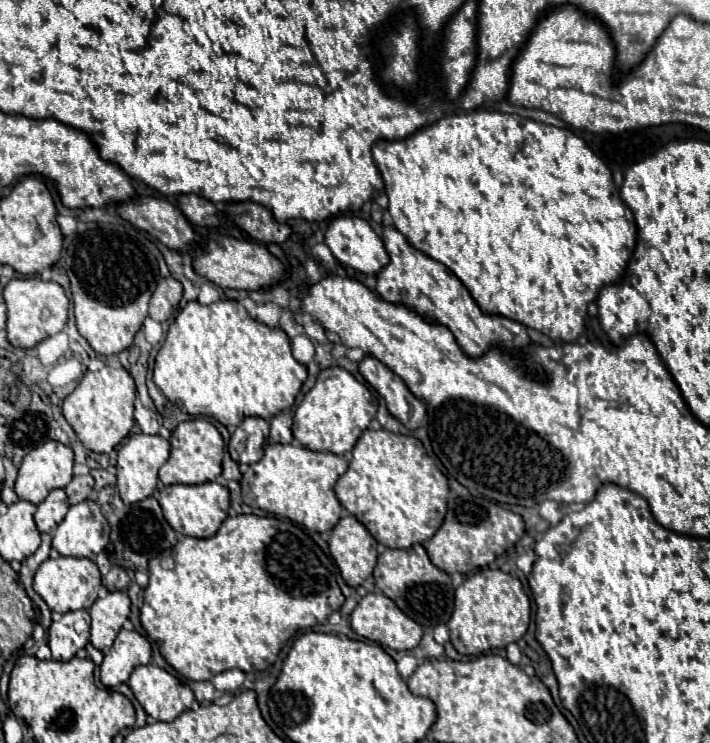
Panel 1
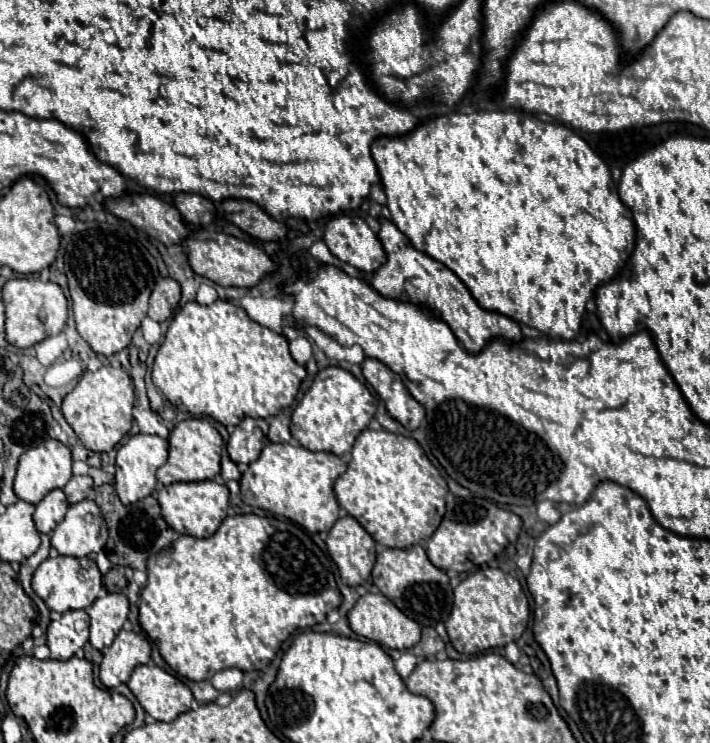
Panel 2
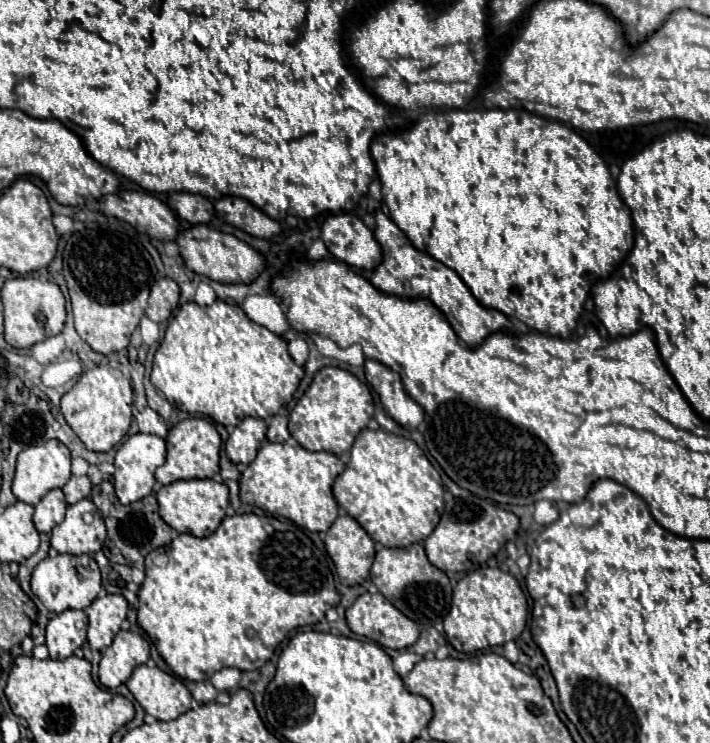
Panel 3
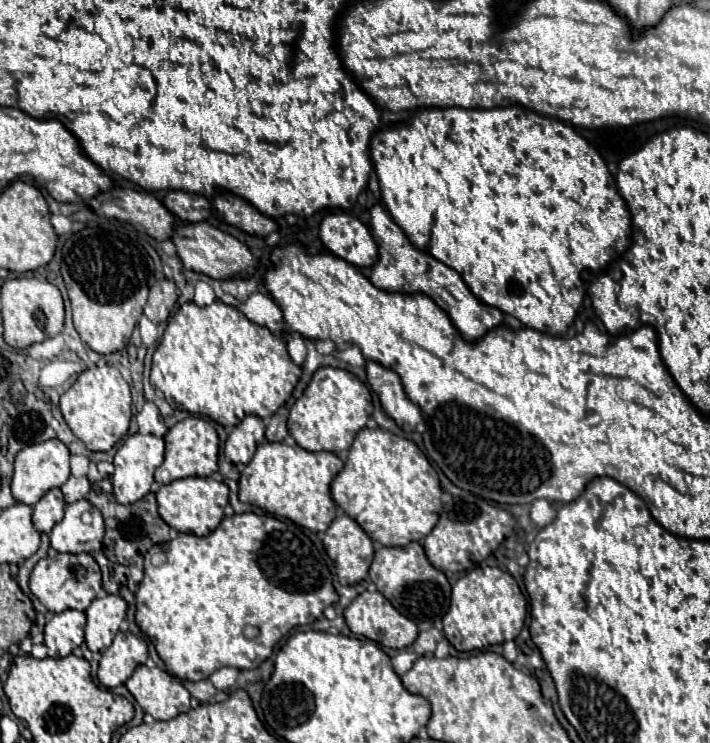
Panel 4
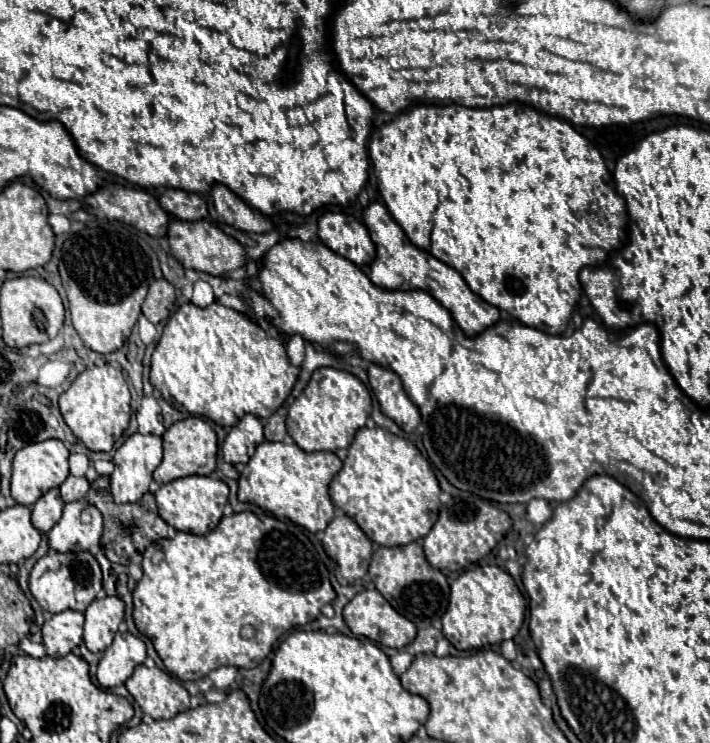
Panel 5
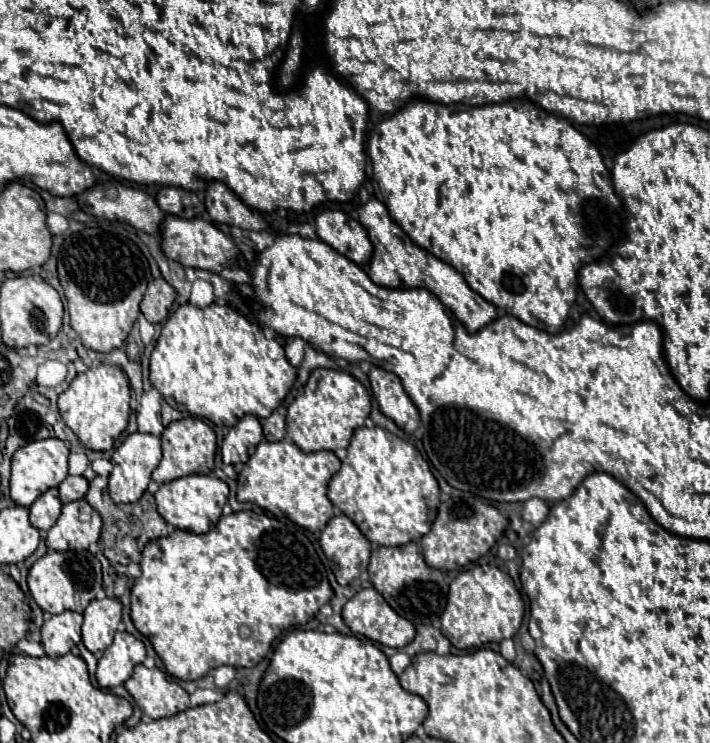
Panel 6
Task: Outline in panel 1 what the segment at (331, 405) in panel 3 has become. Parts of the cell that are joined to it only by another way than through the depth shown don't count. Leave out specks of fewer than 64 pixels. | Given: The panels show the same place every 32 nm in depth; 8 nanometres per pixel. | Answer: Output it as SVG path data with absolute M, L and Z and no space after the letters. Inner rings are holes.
M330 366L318 374L316 384L296 408L292 434L308 450L334 452L340 456L354 448L360 434L370 426L372 418L376 416L376 408L378 400L362 382L358 382L348 370L340 366Z

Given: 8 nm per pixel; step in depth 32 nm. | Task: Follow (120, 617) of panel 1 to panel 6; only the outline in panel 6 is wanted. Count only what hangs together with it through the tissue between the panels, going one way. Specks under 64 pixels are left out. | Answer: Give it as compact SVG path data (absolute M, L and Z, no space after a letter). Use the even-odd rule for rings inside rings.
M116 598L92 600L84 610L82 622L84 646L92 654L102 656L102 652L112 644L120 620L122 620L122 604Z

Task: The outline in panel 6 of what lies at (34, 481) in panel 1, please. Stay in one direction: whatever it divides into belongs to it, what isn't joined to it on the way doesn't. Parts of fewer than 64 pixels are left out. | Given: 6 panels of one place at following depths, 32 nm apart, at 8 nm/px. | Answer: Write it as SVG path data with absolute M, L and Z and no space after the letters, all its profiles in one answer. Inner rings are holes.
M46 438L30 442L18 448L12 456L12 476L10 476L10 498L18 504L28 508L40 494L48 488L58 486L68 476L68 446L58 438Z

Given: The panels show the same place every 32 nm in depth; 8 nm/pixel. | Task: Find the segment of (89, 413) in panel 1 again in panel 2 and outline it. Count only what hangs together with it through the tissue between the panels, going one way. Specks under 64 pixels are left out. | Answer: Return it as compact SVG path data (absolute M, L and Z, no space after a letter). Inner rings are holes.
M102 366L94 372L86 370L74 390L62 398L62 414L88 450L110 452L132 426L134 400L132 378L120 368Z

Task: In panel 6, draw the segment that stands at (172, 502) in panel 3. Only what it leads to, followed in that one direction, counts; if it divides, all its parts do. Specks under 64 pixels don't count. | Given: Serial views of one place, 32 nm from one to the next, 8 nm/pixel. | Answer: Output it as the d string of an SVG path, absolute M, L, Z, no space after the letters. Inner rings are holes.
M190 474L190 476L182 476L182 478L176 478L172 482L162 484L158 488L158 492L154 494L154 498L156 498L158 514L168 524L172 524L174 528L180 528L180 530L190 530L190 532L196 532L196 534L204 534L222 516L222 506L228 500L228 486L226 486L226 482L222 482L216 476Z

